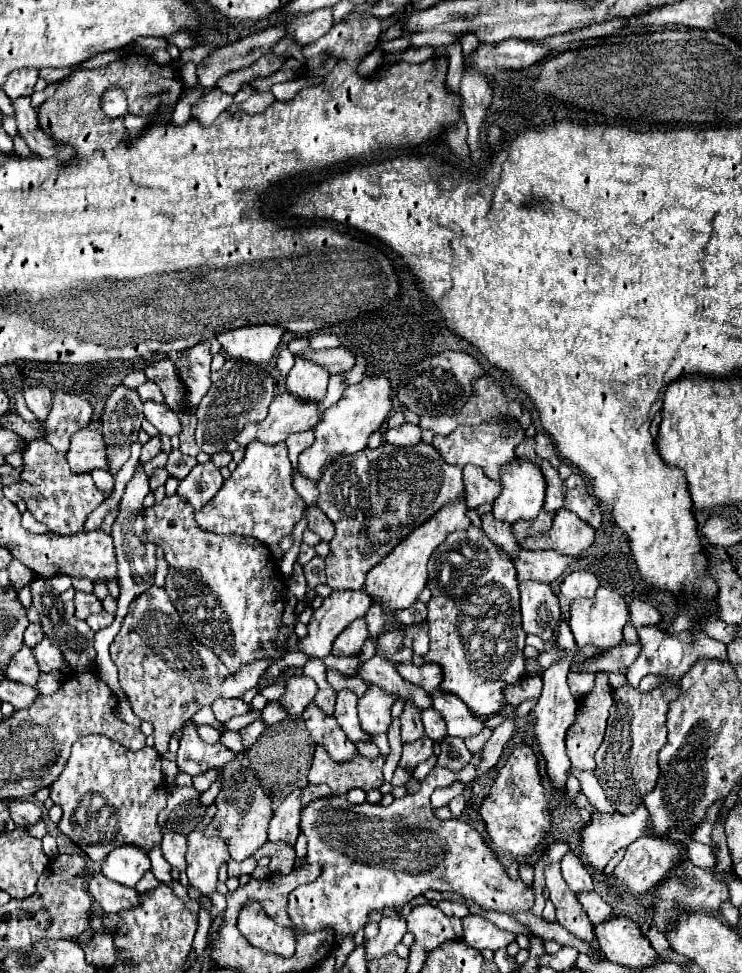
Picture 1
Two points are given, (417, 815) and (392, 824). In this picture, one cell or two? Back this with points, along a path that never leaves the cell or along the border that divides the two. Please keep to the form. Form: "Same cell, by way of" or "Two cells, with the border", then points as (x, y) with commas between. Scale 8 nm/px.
Same cell, by way of (405, 820)

